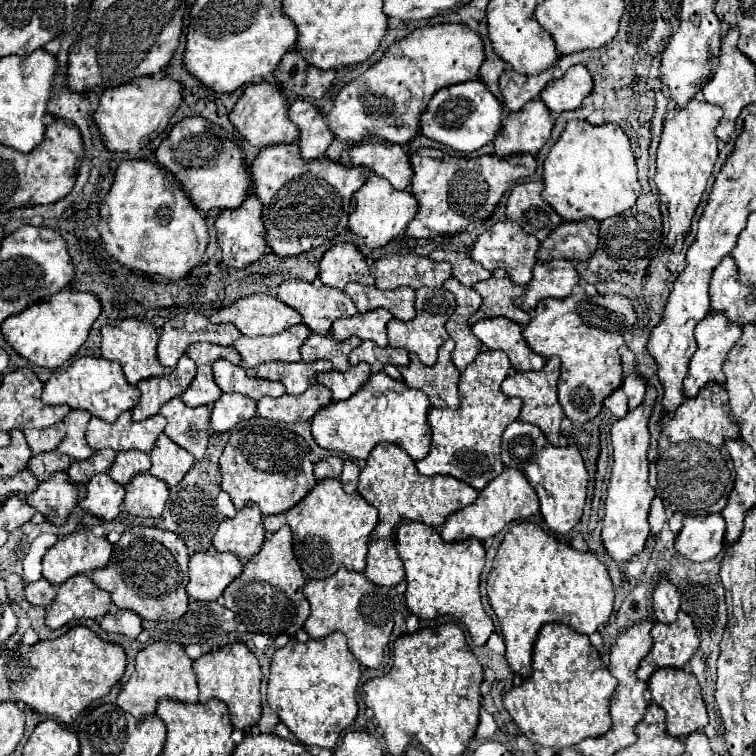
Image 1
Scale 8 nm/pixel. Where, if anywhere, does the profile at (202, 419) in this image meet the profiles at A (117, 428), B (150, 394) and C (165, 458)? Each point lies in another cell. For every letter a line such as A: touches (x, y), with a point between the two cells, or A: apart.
A: touches (166, 420)
B: touches (167, 401)
C: touches (180, 446)

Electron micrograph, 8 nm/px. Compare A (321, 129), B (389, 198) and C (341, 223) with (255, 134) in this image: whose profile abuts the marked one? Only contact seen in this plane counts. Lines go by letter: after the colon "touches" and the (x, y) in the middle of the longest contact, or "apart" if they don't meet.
A: touches (293, 121)
B: apart
C: touches (280, 143)

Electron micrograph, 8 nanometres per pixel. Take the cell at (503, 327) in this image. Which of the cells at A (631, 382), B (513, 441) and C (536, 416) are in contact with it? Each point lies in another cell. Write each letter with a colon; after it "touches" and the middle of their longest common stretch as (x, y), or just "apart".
A: apart
B: apart
C: touches (531, 370)

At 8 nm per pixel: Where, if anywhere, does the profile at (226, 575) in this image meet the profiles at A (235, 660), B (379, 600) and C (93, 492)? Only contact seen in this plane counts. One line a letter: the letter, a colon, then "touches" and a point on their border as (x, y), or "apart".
A: apart
B: apart
C: apart

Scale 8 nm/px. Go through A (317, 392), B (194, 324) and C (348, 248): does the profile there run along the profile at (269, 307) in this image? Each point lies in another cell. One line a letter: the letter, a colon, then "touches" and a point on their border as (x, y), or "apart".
A: apart
B: touches (224, 322)
C: apart

